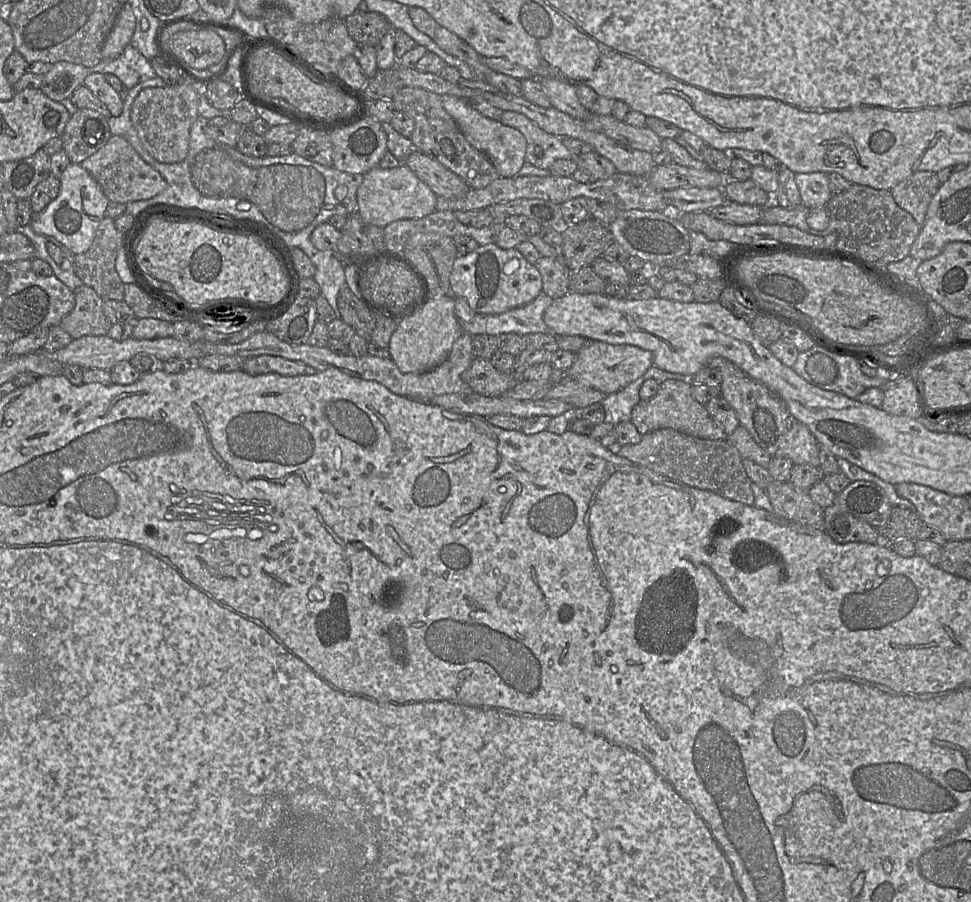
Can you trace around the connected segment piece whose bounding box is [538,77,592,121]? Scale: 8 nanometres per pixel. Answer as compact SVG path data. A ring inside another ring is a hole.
M538 77L551 106L573 118L586 121L592 113L579 101L576 85L550 77Z

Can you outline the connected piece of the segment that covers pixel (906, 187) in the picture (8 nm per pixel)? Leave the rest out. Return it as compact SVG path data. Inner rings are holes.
M919 171L901 181L890 191L897 205L909 212L922 227L929 204L940 185L937 173Z

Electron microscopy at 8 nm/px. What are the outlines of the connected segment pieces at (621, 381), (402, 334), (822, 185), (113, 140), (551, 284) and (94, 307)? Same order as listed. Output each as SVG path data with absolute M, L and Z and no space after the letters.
M589 341L576 353L576 360L569 369L569 374L572 380L609 395L624 389L651 366L653 366L653 354L648 350L629 344Z
M433 297L415 315L398 322L388 347L390 358L403 373L431 371L447 359L454 342L462 333L463 329L455 316L455 297Z
M795 173L802 204L809 209L807 223L815 231L823 231L829 225L826 205L832 197L828 173Z
M111 135L106 144L80 163L110 202L128 203L150 199L167 187L161 174L147 164L122 136Z
M562 255L558 259L542 257L536 264L542 277L542 292L552 299L563 297L570 292L571 270L562 263Z
M86 285L77 287L73 293L75 306L59 325L73 339L86 335L106 335L112 323L104 313L104 300Z

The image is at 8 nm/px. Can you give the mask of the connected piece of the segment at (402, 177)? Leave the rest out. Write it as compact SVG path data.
M405 164L392 169L376 166L366 172L356 198L361 219L381 228L398 220L423 218L436 211L437 202L437 195Z

